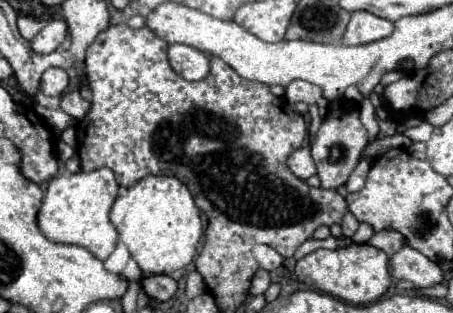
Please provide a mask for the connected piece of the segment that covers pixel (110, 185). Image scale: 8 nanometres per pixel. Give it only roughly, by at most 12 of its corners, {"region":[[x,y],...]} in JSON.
{"region":[[108,167],[52,177],[38,211],[54,243],[104,261],[120,187]]}

